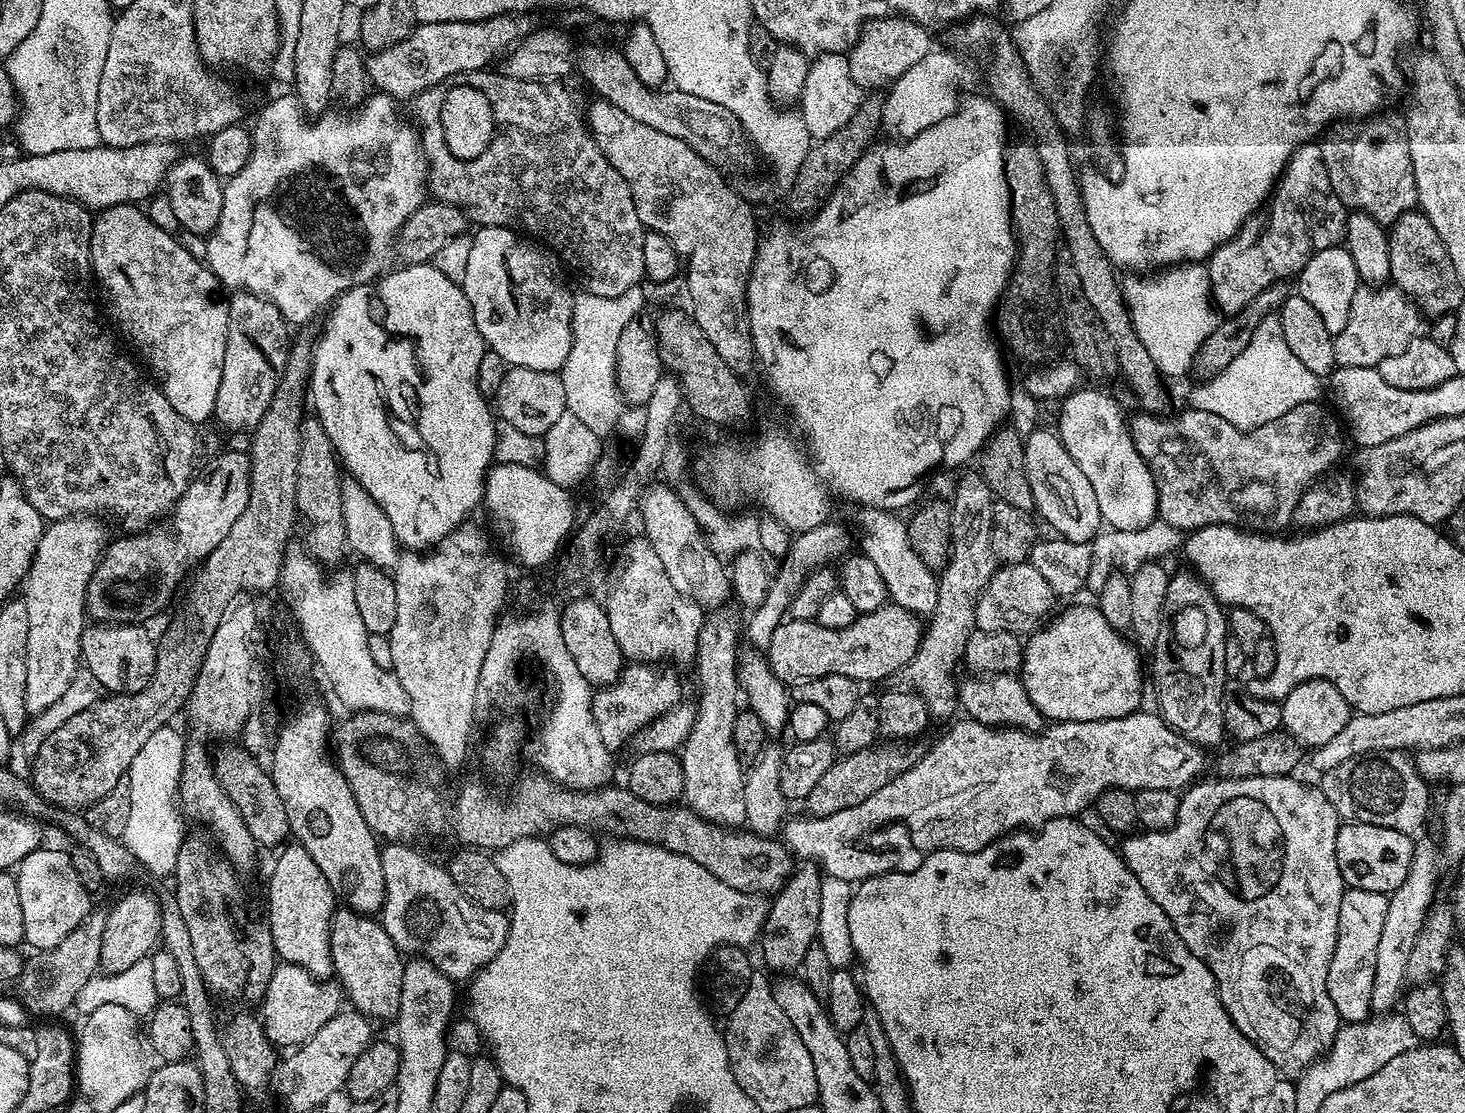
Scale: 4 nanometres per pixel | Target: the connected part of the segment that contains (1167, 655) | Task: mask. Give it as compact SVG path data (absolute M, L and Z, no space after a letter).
M1173 571L1168 578L1162 630L1151 653L1150 684L1156 687L1155 707L1159 715L1179 736L1198 748L1219 749L1219 744L1226 740L1224 693L1230 680L1226 674L1228 617L1206 581L1195 571L1187 571Z

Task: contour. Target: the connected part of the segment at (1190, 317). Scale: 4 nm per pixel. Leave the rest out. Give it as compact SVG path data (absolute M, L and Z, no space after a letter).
M1172 266L1166 274L1132 274L1129 277L1123 285L1124 299L1128 301L1134 330L1138 338L1143 339L1142 346L1146 346L1161 373L1191 369L1210 326L1218 320L1217 309L1210 306L1212 283L1208 281L1207 267Z

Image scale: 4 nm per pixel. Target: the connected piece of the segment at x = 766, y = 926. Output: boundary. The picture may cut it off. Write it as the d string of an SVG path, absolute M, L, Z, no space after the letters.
M801 861L793 871L780 893L769 905L761 928L760 947L768 967L786 974L797 971L807 950L817 941L821 920L821 886L824 871L813 861Z

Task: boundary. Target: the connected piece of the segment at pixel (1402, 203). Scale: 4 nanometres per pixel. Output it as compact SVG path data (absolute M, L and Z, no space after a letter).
M1388 111L1337 120L1323 133L1319 141L1322 162L1326 162L1326 170L1330 174L1332 192L1338 194L1345 209L1370 214L1370 218L1385 226L1391 226L1402 214L1413 211L1417 207L1418 198L1418 190L1414 186L1414 166L1410 162L1408 127L1399 111Z

